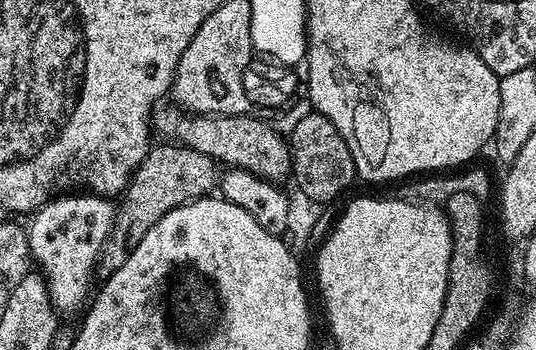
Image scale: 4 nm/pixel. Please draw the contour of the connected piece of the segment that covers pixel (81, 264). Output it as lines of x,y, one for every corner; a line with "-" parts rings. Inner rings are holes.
60,194
48,203
41,204
29,217
26,238
30,258
48,286
55,312
81,313
91,299
98,259
114,225
115,211
115,205
105,196

